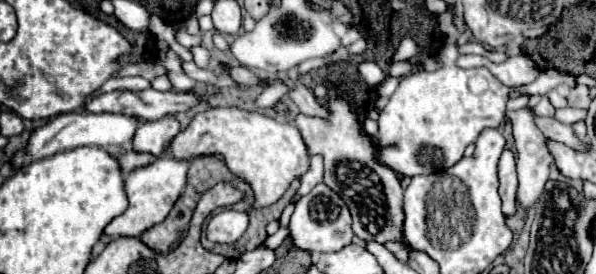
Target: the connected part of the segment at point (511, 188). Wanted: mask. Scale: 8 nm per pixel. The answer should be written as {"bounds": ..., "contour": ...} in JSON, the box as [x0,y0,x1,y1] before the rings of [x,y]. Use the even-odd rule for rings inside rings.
{"bounds":[499,149,517,219],"contour":[[[505,149],[499,159],[499,197],[503,201],[503,215],[509,219],[517,213],[517,173],[515,155]]]}

